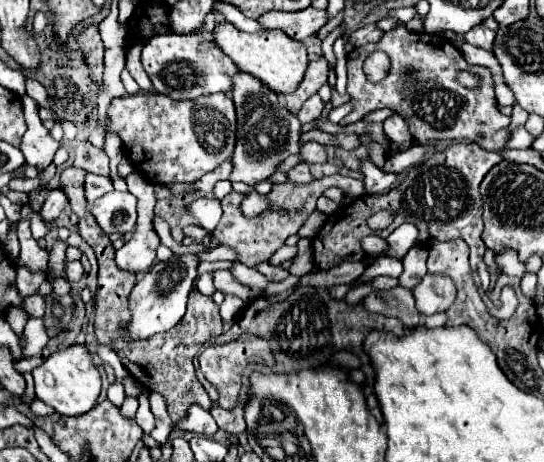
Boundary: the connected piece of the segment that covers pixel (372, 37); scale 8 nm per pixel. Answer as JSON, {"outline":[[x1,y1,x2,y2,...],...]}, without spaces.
{"outline":[[367,24,355,32,351,32,351,42,353,46,361,46,361,44,369,44,369,42,375,42,375,40,381,40,381,34,383,30,377,28,377,24]]}

